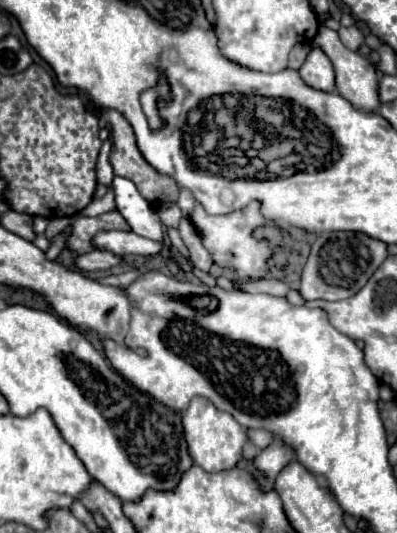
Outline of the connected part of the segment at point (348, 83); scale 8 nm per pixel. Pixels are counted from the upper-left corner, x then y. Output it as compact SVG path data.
M319 27L319 33L313 39L313 47L319 47L333 63L335 67L335 83L337 83L337 91L349 99L355 107L361 107L361 111L375 111L379 107L379 99L377 99L377 75L373 65L359 53L347 49L341 39L339 33L329 29L329 27Z

